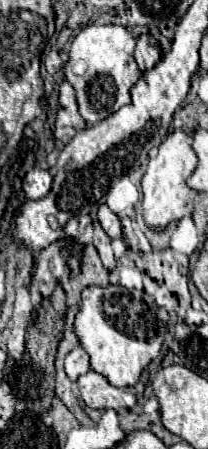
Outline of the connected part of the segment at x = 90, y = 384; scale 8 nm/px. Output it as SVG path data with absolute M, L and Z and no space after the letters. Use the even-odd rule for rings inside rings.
M93 370L79 376L77 386L79 386L79 392L81 392L81 400L91 408L97 408L97 410L125 408L125 400L123 400L125 390L111 386L105 380L105 376L101 376Z

